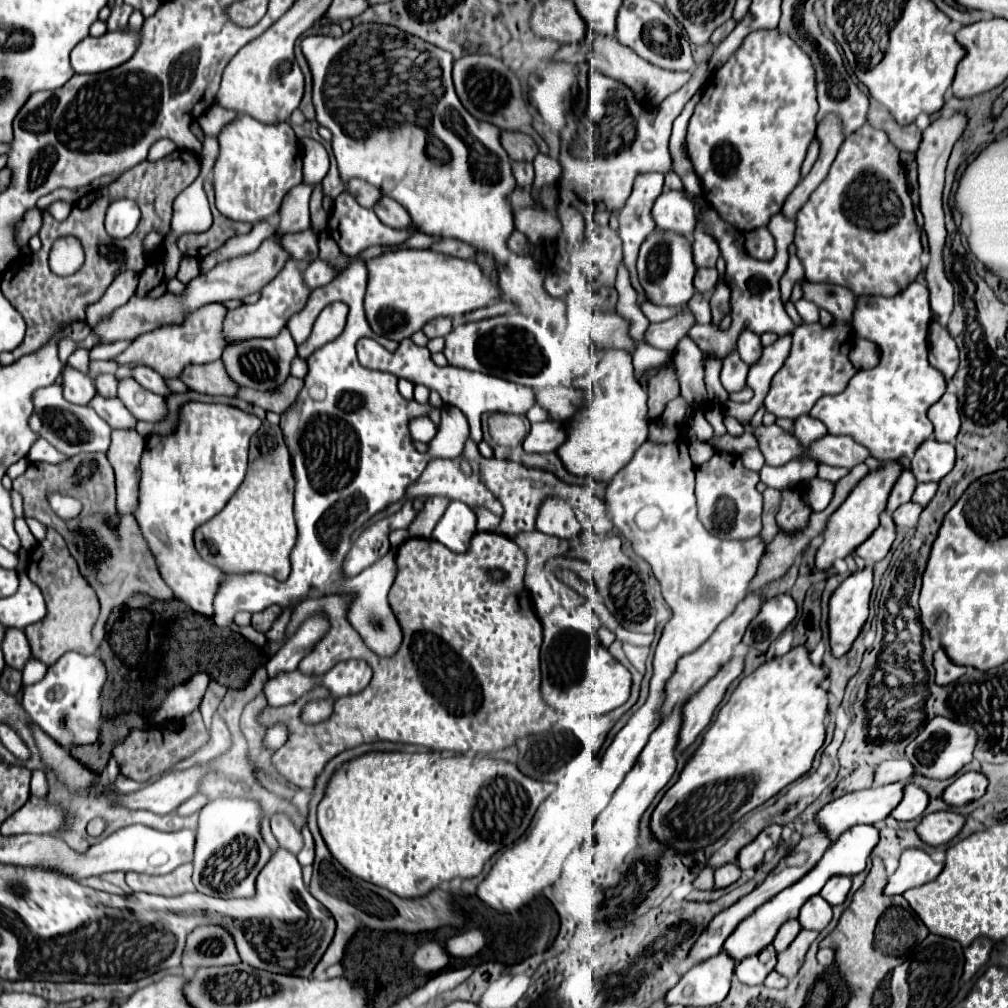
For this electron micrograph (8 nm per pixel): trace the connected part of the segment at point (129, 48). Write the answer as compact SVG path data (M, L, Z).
M135 10L127 30L107 32L99 38L87 36L87 40L81 40L71 52L71 66L75 74L97 74L127 62L141 42L143 20L143 14Z

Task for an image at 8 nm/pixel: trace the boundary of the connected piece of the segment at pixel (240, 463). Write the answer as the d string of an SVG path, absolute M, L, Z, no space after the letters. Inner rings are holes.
M191 402L181 410L177 432L171 436L149 436L141 458L139 506L135 518L155 554L167 586L179 600L205 616L213 616L215 592L227 576L221 568L199 556L193 532L219 514L241 486L251 436L259 428L261 420L239 408Z

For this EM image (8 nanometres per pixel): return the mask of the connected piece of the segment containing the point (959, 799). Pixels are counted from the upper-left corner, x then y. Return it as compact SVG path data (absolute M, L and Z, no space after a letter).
M965 772L943 792L943 800L951 806L963 806L981 798L985 794L985 788L987 776L983 776L981 772Z

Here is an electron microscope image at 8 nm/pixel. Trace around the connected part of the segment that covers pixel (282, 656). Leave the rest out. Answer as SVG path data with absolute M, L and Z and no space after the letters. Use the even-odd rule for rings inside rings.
M309 618L301 624L301 628L291 636L285 646L273 656L267 664L267 676L275 678L283 672L293 672L297 670L297 664L305 654L311 652L313 644L327 632L329 624L325 618Z

